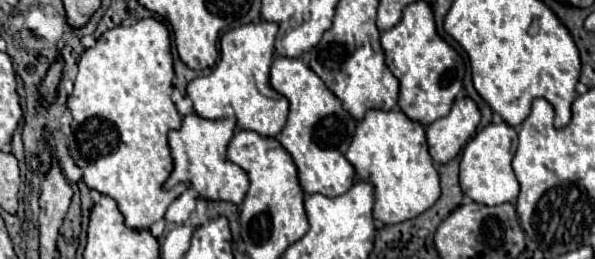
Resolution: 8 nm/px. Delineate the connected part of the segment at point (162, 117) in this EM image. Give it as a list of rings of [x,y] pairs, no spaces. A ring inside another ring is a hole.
[[[140,19],[134,25],[120,25],[106,31],[94,47],[82,53],[78,61],[74,91],[68,97],[68,109],[74,117],[72,131],[78,143],[74,161],[82,169],[82,181],[90,189],[108,195],[118,203],[124,223],[130,229],[148,229],[154,221],[164,217],[166,207],[189,187],[188,183],[180,183],[170,190],[162,189],[174,169],[166,135],[170,129],[178,129],[182,121],[170,99],[172,79],[174,67],[170,55],[170,33],[166,25],[156,19]]]

